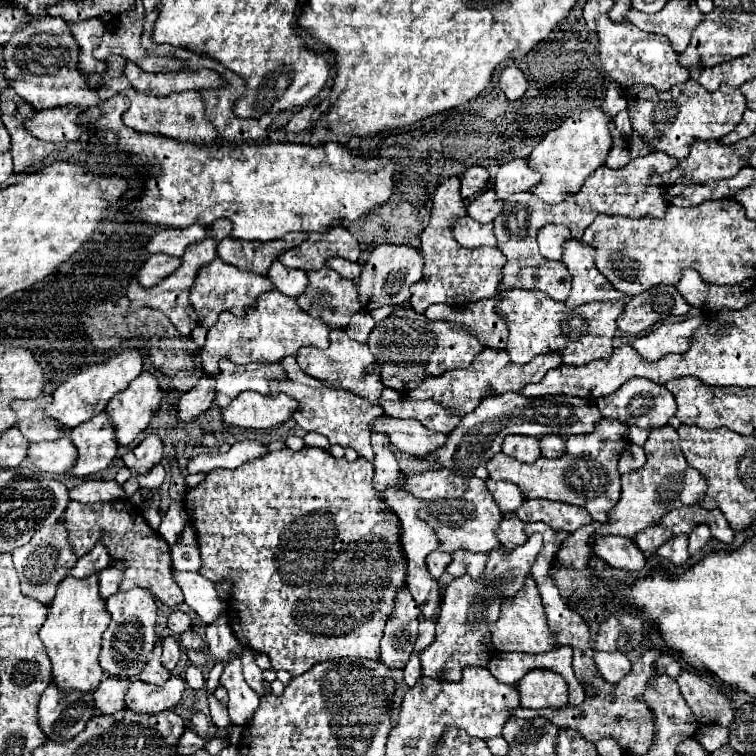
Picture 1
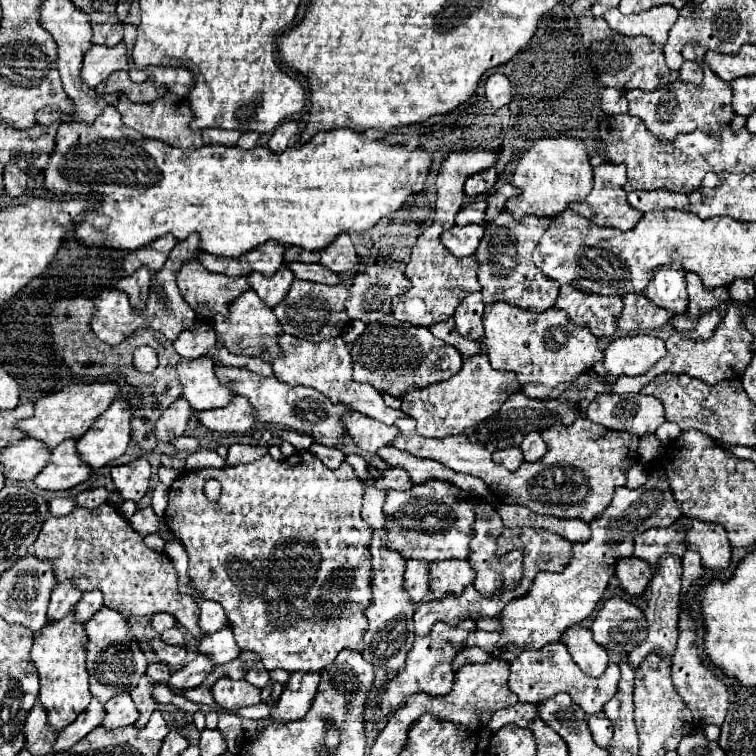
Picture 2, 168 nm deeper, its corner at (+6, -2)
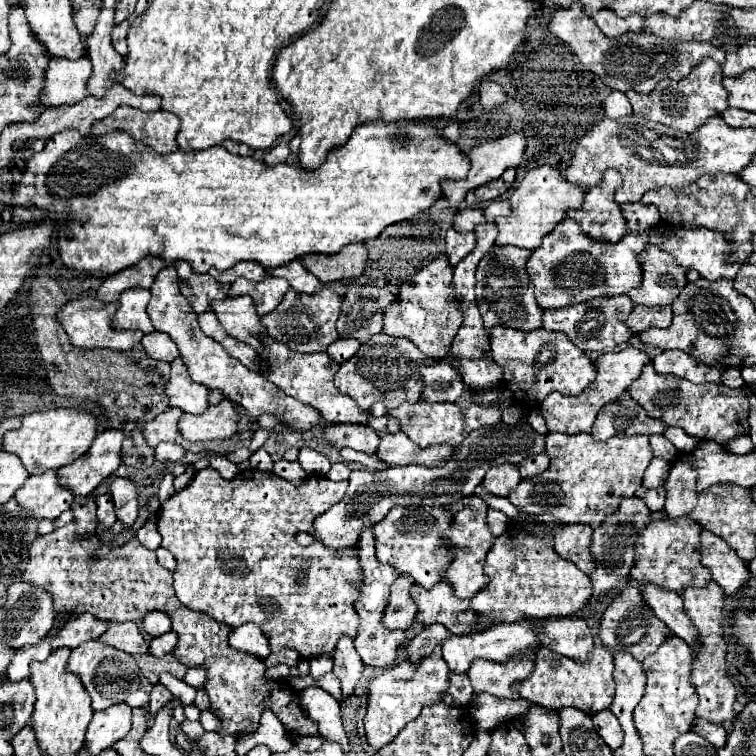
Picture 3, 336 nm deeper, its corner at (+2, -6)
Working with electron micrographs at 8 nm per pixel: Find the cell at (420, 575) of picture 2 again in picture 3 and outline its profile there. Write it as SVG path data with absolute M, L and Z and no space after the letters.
M404 576L394 580L382 620L388 630L408 630L412 626L416 616L416 604L412 602L412 598L408 598L408 590L412 584L414 582Z

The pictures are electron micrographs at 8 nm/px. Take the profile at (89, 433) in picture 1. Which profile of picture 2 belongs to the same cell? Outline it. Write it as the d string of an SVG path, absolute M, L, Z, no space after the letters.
M68 438L52 450L48 466L34 478L34 484L42 490L68 490L90 478L92 468L80 458L76 450L78 440Z

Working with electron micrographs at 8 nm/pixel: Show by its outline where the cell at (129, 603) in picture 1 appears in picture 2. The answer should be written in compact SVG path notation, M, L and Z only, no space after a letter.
M102 606L88 622L86 622L86 634L90 638L88 642L88 656L86 666L90 674L90 692L92 696L100 698L102 702L108 702L112 696L122 692L132 692L132 686L144 676L146 672L146 656L138 642L130 642L130 622L126 616L122 616L116 608Z

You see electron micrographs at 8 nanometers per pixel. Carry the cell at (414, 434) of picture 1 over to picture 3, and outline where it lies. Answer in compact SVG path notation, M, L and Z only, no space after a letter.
M334 424L334 426L326 426L322 430L322 436L326 440L326 444L334 446L336 450L342 448L352 448L358 452L366 452L366 454L374 454L380 438L376 438L374 430L368 430L368 426L364 424Z

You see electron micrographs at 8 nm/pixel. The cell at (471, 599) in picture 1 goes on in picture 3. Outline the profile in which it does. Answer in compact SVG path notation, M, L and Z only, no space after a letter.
M434 650L434 654L424 658L420 666L400 662L384 670L380 676L376 676L368 686L368 708L364 716L364 730L368 744L374 750L380 750L388 742L392 742L410 720L420 716L422 706L426 706L428 702L440 702L440 694L444 692L444 686L448 686L448 672L450 670L440 650Z

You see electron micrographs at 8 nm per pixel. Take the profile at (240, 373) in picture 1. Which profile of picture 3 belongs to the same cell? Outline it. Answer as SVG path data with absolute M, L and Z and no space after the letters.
M180 358L172 362L170 380L166 384L166 396L168 406L180 408L182 412L202 414L204 410L208 410L208 388L188 378L188 368L184 366L184 362L180 362Z

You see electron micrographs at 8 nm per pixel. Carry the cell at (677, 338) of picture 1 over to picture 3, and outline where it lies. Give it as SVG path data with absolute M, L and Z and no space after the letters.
M626 348L622 352L606 352L602 356L596 358L594 366L596 366L596 380L592 382L592 386L588 386L588 390L584 390L584 394L578 396L564 396L564 394L550 394L542 404L540 404L540 412L546 420L548 432L560 432L560 434L582 434L582 432L590 432L592 422L598 414L598 410L610 402L614 402L630 384L632 380L636 380L642 372L642 366L650 362L650 356L638 348Z

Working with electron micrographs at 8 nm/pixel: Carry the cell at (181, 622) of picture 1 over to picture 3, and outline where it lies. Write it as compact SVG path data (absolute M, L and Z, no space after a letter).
M148 612L148 614L142 618L142 626L144 626L146 634L150 634L150 636L166 634L166 632L172 628L170 618L168 618L168 614L164 614L164 612Z

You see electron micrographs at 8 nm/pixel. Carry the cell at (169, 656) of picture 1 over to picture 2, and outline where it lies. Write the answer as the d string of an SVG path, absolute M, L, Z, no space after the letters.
M152 662L148 664L146 668L146 676L152 680L152 682L168 682L170 678L170 668L164 664L164 662Z

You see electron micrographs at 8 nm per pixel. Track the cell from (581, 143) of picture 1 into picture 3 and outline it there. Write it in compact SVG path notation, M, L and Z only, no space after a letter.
M538 166L528 170L520 186L510 196L512 214L508 218L496 218L498 228L496 246L518 246L524 250L536 250L542 244L542 238L554 230L558 222L566 218L570 208L578 208L584 202L584 190L564 182L564 174L554 166Z

